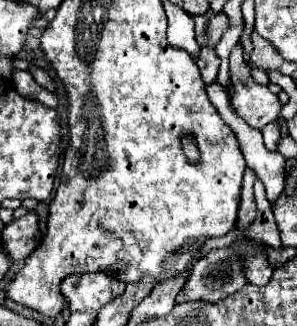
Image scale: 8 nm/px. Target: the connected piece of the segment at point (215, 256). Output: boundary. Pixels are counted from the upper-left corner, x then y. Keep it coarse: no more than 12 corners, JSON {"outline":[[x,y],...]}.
{"outline":[[233,248],[211,250],[177,294],[219,302],[245,284]]}

